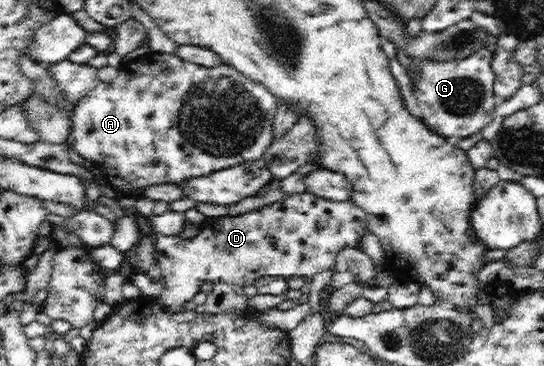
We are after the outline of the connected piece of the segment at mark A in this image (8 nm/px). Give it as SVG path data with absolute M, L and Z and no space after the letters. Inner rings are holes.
M152 50L142 59L155 77L118 77L114 82L100 82L86 98L76 104L69 143L100 170L103 184L117 195L143 196L156 186L186 186L192 180L212 176L251 160L258 160L270 146L277 100L261 84L229 67L208 68L184 62L173 53Z

